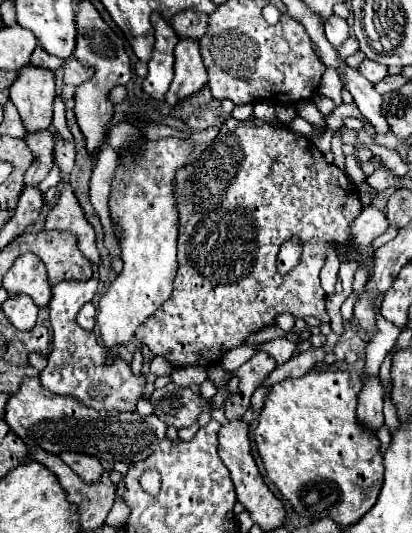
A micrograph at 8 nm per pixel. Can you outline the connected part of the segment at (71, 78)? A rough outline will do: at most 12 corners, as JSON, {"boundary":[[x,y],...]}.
{"boundary":[[76,58],[64,66],[64,84],[78,86],[90,80],[92,68],[82,66]]}

